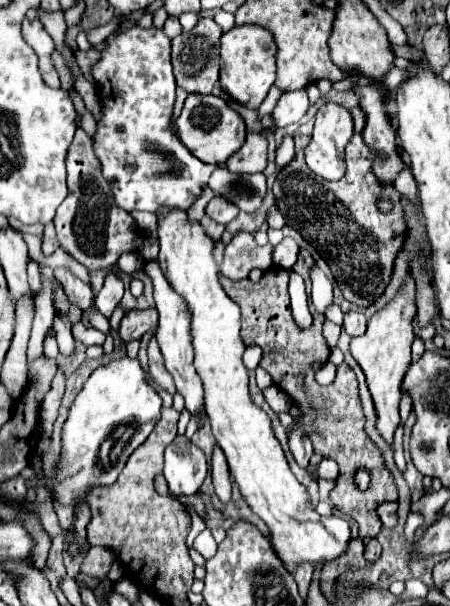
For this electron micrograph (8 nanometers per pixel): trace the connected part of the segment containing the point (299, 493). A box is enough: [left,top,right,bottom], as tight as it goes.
[157,209,351,571]

